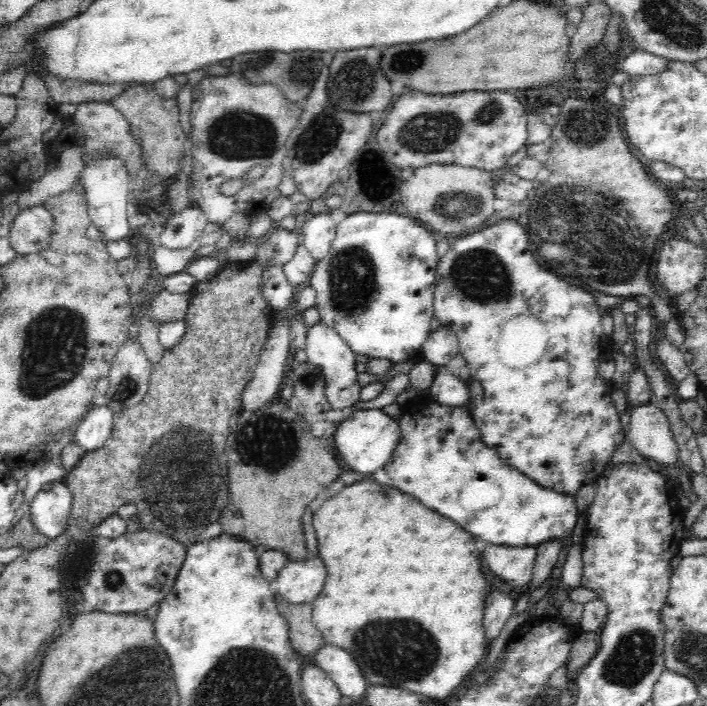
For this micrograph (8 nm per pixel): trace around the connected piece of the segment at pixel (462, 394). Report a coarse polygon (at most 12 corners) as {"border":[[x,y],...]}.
{"border":[[435,366],[429,394],[442,406],[465,406],[467,383]]}

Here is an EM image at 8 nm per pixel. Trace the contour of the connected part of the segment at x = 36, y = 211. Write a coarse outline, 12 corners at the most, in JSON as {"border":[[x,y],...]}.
{"border":[[42,205],[10,224],[16,255],[42,252],[54,217]]}

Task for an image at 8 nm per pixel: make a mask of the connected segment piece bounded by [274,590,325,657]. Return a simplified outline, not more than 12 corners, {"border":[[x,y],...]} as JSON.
{"border":[[274,590],[289,624],[289,643],[303,657],[325,643],[312,604],[292,605]]}

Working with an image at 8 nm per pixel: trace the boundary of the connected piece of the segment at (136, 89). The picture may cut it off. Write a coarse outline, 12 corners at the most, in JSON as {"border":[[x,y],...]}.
{"border":[[134,85],[111,104],[149,176],[173,178],[186,138],[175,98]]}

